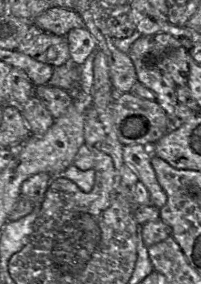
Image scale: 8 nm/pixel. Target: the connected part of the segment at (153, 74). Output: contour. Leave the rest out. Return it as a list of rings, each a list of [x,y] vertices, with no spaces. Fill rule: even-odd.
[[[142,37],[132,44],[127,55],[135,66],[138,82],[154,92],[155,101],[170,118],[178,105],[178,87],[165,71],[164,46]]]

